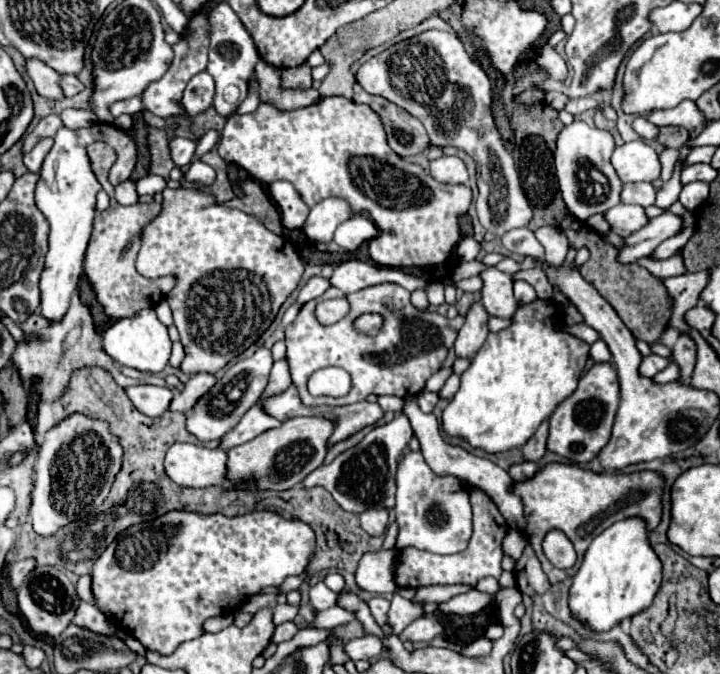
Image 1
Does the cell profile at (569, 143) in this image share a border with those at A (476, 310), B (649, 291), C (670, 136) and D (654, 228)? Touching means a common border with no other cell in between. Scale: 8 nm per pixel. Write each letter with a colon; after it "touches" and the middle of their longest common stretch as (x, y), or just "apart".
A: apart
B: touches (576, 217)
C: apart
D: apart

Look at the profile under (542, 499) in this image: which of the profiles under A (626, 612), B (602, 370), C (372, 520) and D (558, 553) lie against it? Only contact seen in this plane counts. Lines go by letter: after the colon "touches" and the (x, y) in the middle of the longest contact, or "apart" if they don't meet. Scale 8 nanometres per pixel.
A: touches (604, 530)
B: touches (573, 463)
C: apart
D: touches (568, 540)

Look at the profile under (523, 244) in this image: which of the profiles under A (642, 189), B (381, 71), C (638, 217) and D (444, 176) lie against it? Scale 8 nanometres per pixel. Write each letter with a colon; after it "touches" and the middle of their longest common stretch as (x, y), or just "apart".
A: apart
B: touches (513, 228)
C: apart
D: apart

